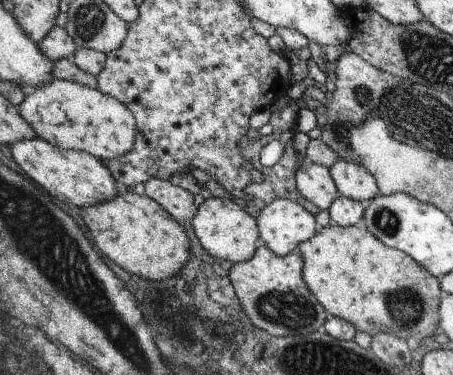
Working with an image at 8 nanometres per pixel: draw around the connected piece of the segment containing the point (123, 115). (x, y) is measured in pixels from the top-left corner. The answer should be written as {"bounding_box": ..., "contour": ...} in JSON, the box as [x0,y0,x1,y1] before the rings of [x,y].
{"bounding_box":[19,79,137,161],"contour":[[[54,79],[25,96],[19,104],[21,116],[34,128],[35,136],[62,149],[84,151],[102,161],[123,158],[134,149],[137,119],[119,99],[89,86]]]}

